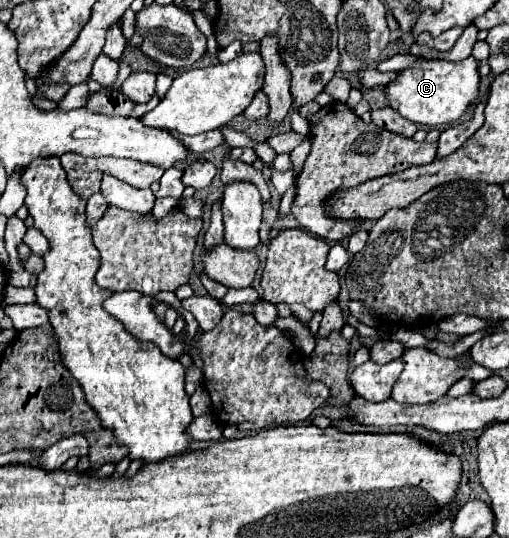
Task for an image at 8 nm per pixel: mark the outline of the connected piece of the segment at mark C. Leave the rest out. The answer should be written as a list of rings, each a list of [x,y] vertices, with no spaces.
[[[473,56],[461,62],[449,60],[427,60],[405,68],[399,72],[399,78],[385,88],[389,106],[397,110],[403,118],[421,126],[441,126],[455,124],[469,110],[469,106],[479,96],[479,60]]]

